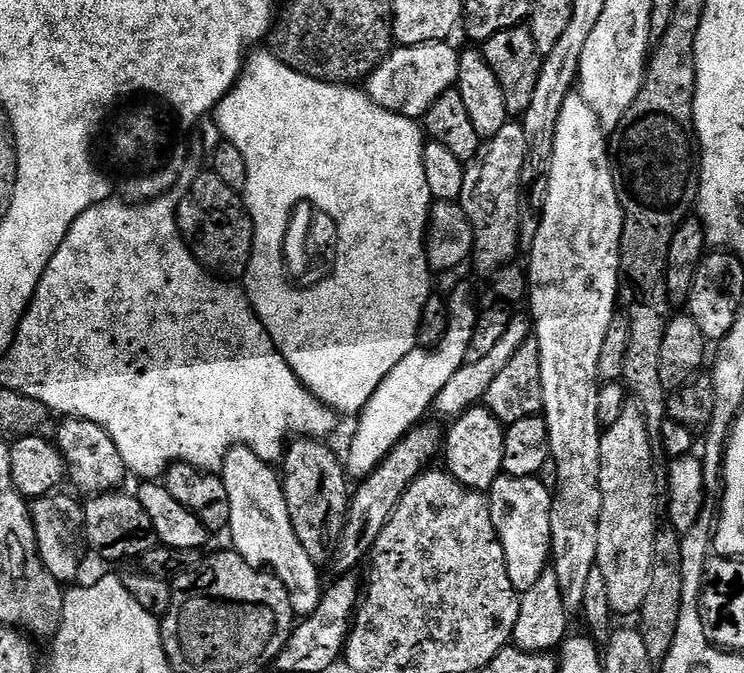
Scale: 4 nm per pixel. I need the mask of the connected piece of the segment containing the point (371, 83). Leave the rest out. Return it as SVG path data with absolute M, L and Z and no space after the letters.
M451 43L419 44L413 48L403 46L393 47L384 62L373 70L372 75L366 81L366 95L378 106L382 106L391 112L397 112L400 116L420 118L440 95L454 88L460 79L460 52L451 48Z

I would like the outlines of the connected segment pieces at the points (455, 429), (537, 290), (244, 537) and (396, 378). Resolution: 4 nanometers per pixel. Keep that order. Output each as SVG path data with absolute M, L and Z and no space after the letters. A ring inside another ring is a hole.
M477 406L469 408L458 417L451 421L452 429L446 432L446 439L442 444L442 460L446 463L447 471L460 484L472 488L475 492L487 493L491 489L493 482L499 478L504 472L504 434L505 425L501 424L499 418L487 406Z
M571 94L565 99L565 104L560 111L559 120L556 123L556 134L554 146L552 147L552 159L546 169L548 176L548 193L544 196L544 213L540 216L540 225L536 228L536 237L532 240L532 261L526 264L528 273L528 290L530 301L532 300L532 312L530 320L534 325L534 339L540 347L540 365L542 366L542 394L544 395L544 406L542 415L548 433L550 434L550 457L551 463L556 464L556 488L554 484L554 495L552 497L552 509L550 510L550 534L552 535L552 551L550 553L551 563L558 578L558 586L562 590L564 605L569 613L575 614L581 611L583 595L586 593L586 582L589 581L589 573L596 566L596 555L598 554L598 522L602 514L602 498L604 492L600 489L600 438L602 427L598 418L598 406L602 384L598 374L598 354L602 354L602 342L606 342L606 334L610 330L610 322L618 314L616 308L616 295L622 288L622 273L620 270L620 239L624 233L624 211L620 205L620 199L616 193L616 179L612 173L613 157L610 155L610 144L604 141L605 128L600 125L600 120L590 110L590 106L579 94Z
M247 446L232 448L224 459L222 479L230 494L230 518L227 531L232 532L231 547L247 564L267 570L288 588L292 611L297 617L311 615L321 600L322 585L315 576L317 565L302 550L302 542L292 529L290 510L286 506L284 486L277 469L266 463Z
M468 284L458 285L448 302L448 324L446 334L434 348L417 346L410 354L402 358L398 365L379 384L378 390L370 398L359 416L354 436L344 456L345 471L354 480L369 476L378 465L392 452L393 446L404 439L424 419L424 414L435 405L442 387L465 363L466 350L472 342L480 315L472 288ZM424 416L424 417L423 417Z

